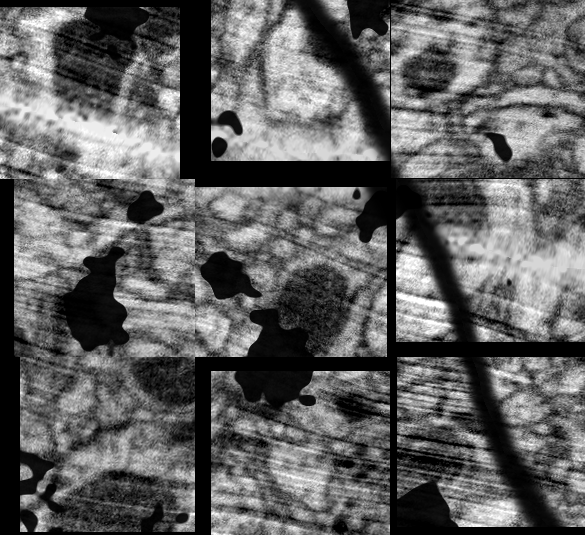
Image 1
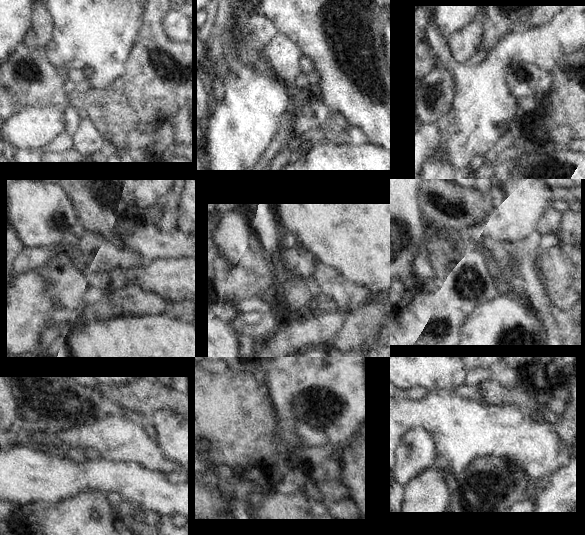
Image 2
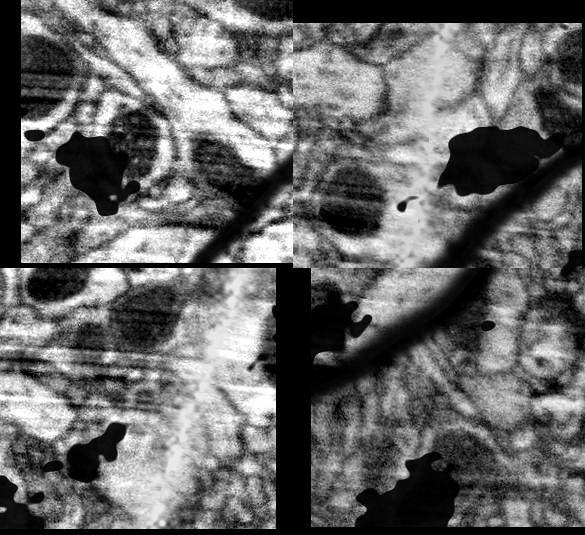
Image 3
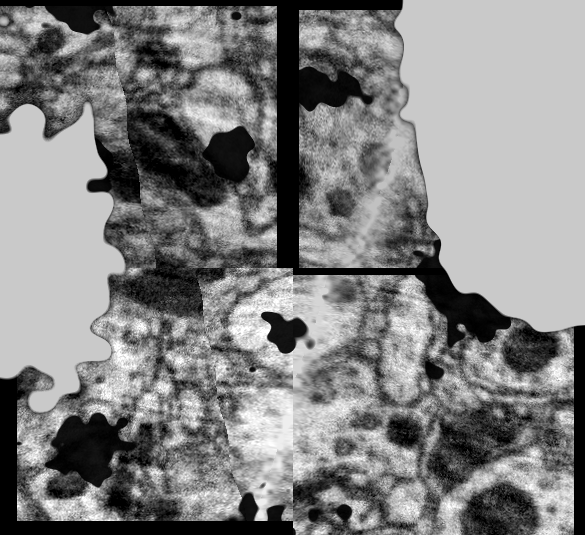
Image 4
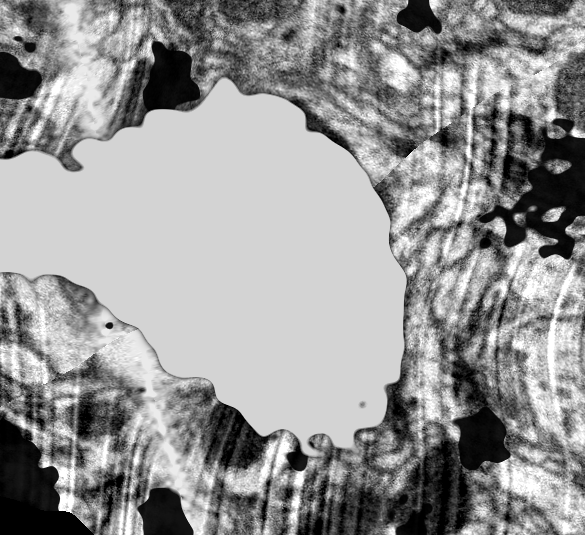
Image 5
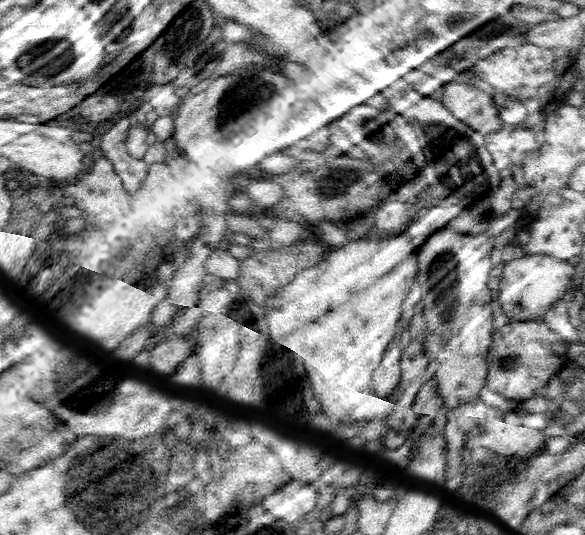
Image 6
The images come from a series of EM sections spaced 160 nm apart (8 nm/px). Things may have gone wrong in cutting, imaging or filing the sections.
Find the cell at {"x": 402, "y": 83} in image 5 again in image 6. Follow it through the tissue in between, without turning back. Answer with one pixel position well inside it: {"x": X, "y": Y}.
{"x": 290, "y": 507}

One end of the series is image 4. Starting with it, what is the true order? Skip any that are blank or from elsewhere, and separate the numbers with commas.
4, 2, 6, 3, 5, 1

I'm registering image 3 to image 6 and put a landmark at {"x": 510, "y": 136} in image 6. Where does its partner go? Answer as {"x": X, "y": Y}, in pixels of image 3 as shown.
{"x": 288, "y": 127}

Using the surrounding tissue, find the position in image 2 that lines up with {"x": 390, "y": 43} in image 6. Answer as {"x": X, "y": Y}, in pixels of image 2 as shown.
{"x": 435, "y": 71}

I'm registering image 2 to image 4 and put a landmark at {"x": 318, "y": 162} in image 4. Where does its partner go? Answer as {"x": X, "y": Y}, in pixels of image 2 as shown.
{"x": 584, "y": 128}

